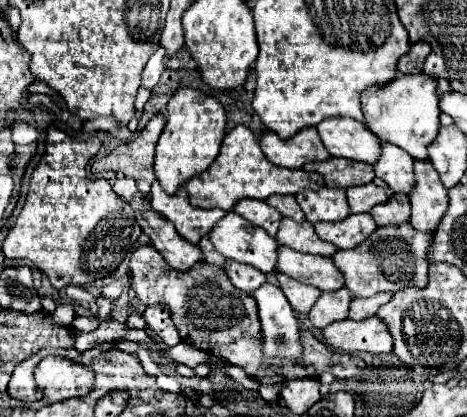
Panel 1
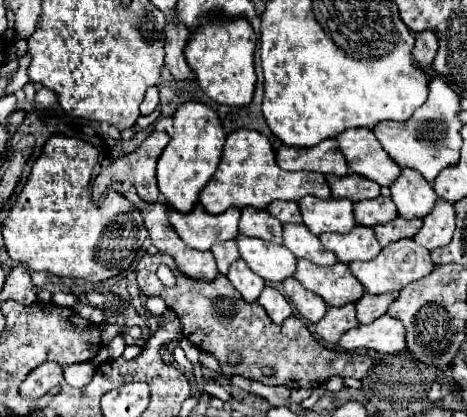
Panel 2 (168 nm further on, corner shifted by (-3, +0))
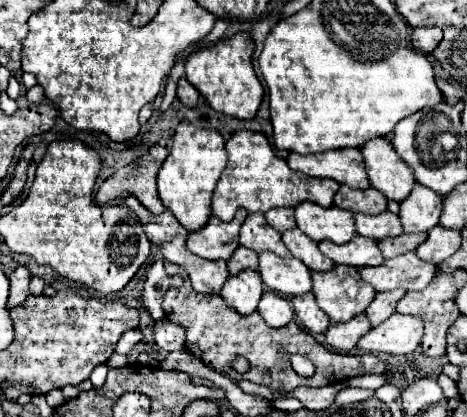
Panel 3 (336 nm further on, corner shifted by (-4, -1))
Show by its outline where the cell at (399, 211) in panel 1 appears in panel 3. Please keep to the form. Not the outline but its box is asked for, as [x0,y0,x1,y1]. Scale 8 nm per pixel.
[378,232,426,258]

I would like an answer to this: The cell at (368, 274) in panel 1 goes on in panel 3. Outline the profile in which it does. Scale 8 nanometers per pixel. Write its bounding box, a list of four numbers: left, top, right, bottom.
[358,252,436,292]

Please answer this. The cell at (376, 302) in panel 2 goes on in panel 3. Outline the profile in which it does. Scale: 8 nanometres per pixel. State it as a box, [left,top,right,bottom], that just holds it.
[366,288,406,326]

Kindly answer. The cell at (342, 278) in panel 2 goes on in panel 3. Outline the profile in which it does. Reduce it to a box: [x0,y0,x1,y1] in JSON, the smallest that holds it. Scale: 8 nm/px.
[312,266,376,322]

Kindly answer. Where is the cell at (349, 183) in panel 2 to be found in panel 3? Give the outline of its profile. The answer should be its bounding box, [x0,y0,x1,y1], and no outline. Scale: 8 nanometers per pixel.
[334,186,388,214]

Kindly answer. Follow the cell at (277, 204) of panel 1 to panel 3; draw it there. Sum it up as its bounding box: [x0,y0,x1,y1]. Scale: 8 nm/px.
[266,208,296,232]

